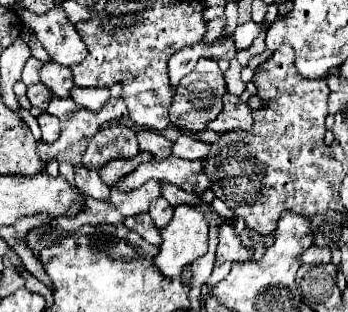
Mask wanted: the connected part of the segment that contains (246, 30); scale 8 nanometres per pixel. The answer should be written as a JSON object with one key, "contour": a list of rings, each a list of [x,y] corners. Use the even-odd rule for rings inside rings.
{"contour":[[[247,22],[247,24],[241,24],[237,26],[235,34],[233,34],[233,40],[235,40],[235,46],[237,48],[249,48],[251,42],[259,36],[261,32],[261,24],[255,24],[255,22]]]}

